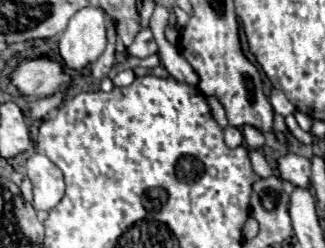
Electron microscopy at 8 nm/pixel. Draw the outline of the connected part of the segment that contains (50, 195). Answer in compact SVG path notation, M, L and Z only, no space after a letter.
M34 153L28 159L26 173L34 185L34 207L50 211L64 197L64 177L62 171L44 155Z

